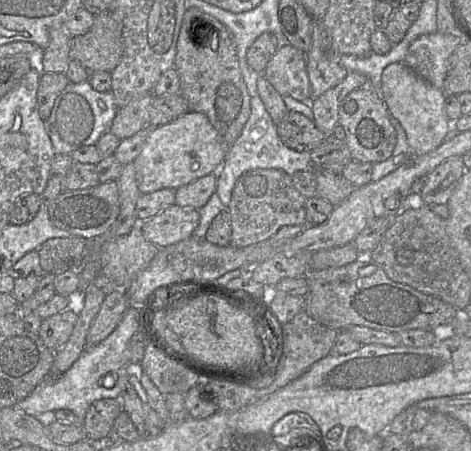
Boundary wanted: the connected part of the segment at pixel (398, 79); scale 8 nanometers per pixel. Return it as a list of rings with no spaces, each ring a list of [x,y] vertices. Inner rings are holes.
[[[395,62],[386,66],[382,72],[381,82],[381,96],[391,116],[404,129],[414,156],[431,152],[446,141],[453,122],[446,114],[446,93],[443,89],[432,86],[404,62]]]

